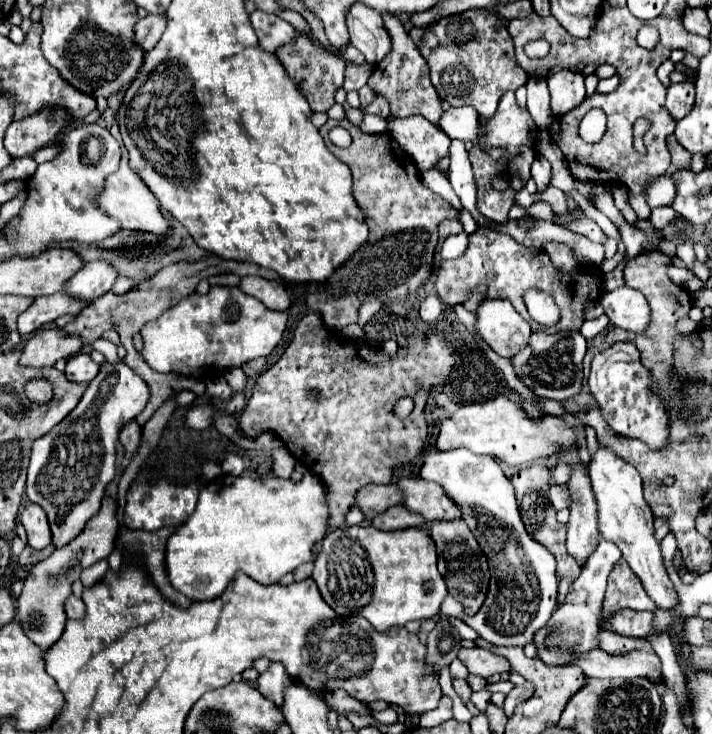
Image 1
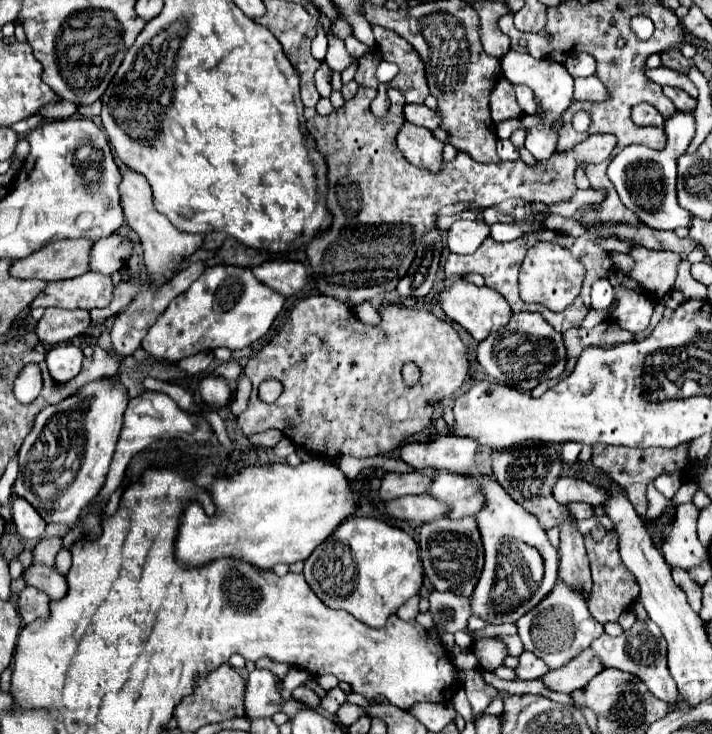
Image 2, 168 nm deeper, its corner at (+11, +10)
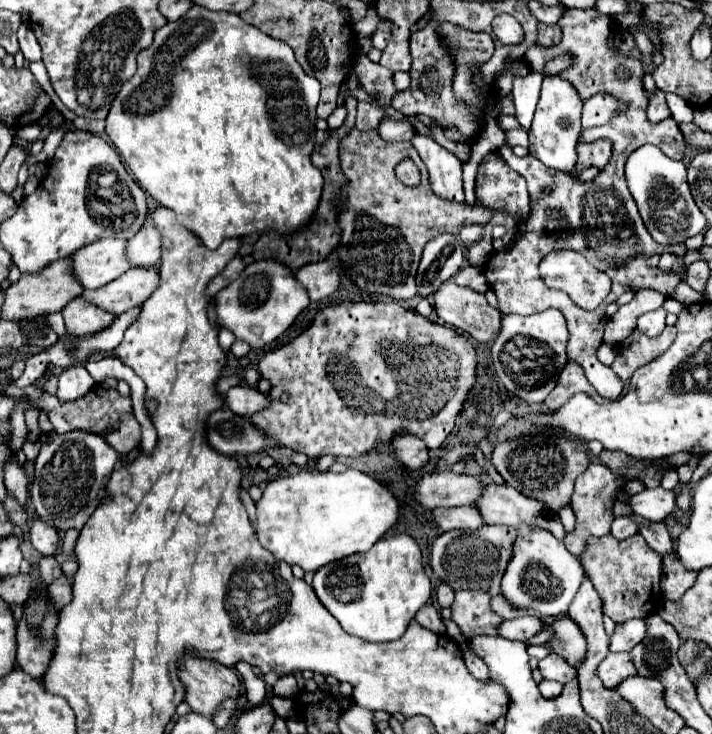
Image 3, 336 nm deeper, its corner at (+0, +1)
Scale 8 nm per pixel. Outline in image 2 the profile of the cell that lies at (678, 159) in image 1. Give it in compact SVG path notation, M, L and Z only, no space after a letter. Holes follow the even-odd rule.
M637 104L631 110L631 120L638 126L655 126L655 128L663 128L665 122L665 118L651 104Z

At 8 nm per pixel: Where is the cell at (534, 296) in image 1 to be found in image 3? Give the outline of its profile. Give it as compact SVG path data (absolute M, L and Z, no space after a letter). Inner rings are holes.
M552 251L552 253L548 253L540 263L540 277L544 279L544 283L548 287L564 291L578 307L582 307L586 311L596 309L610 293L610 277L606 273L598 271L596 267L592 267L586 261L586 257L576 253L576 251Z

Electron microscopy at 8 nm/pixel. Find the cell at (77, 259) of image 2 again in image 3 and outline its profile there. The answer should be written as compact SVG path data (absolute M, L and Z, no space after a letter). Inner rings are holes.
M100 239L78 249L74 255L74 271L84 289L100 289L132 269L126 259L126 241Z

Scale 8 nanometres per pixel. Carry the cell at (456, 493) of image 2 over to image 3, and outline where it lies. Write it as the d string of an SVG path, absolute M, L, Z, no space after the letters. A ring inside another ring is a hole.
M484 485L482 497L478 499L478 509L488 525L518 527L522 523L534 525L536 517L548 511L542 501L532 501L510 485Z

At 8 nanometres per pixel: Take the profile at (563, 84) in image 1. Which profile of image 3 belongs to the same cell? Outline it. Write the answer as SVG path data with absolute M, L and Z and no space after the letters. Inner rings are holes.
M552 75L544 77L536 115L528 131L530 155L540 159L546 167L572 173L576 165L576 143L582 131L580 113L582 113L582 99L578 97L578 91L560 77L552 77Z

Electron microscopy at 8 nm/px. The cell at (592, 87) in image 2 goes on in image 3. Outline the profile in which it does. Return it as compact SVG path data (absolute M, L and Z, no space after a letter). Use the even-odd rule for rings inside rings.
M594 95L584 103L581 124L582 129L594 127L594 125L604 125L616 111L622 111L626 105L620 103L616 97L610 95Z

